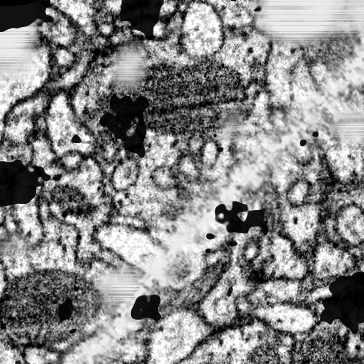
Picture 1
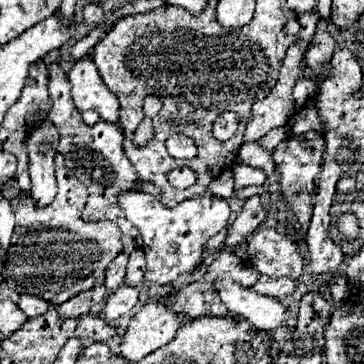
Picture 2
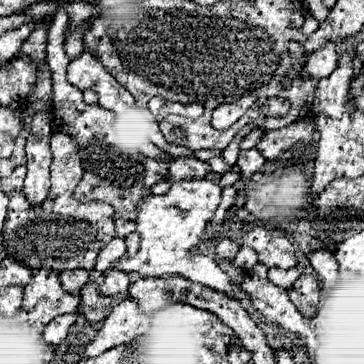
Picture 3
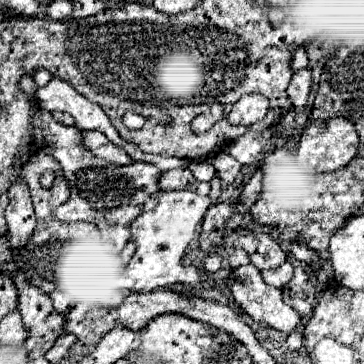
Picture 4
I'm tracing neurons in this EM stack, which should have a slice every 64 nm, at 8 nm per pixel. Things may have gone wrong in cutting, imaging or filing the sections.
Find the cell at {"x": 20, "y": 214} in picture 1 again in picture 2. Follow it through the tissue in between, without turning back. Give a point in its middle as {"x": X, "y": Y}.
{"x": 43, "y": 141}

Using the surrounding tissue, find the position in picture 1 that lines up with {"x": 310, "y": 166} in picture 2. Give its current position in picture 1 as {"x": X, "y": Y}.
{"x": 307, "y": 167}

